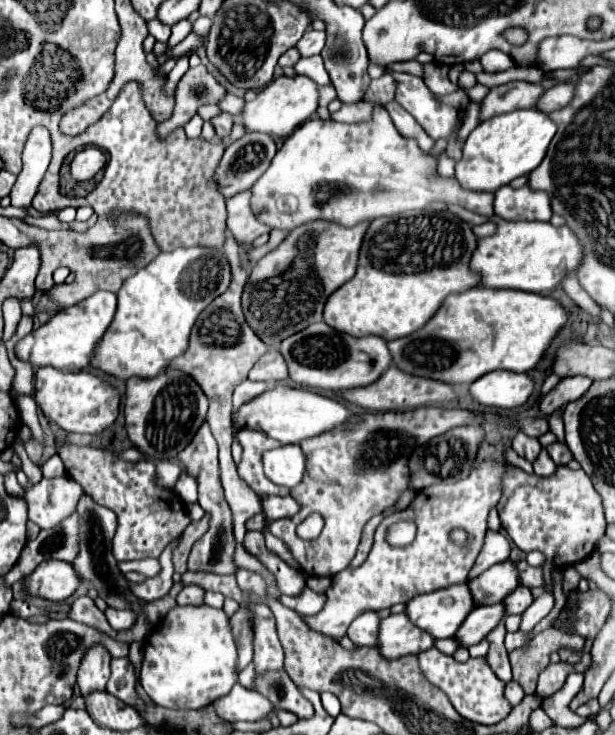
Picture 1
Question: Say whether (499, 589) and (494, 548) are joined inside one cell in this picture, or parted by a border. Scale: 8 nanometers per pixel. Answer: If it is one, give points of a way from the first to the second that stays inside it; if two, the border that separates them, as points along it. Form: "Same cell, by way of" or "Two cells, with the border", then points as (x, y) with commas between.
Two cells, with the border (469, 580), (478, 578), (482, 572), (491, 568), (494, 564), (505, 562), (510, 557)

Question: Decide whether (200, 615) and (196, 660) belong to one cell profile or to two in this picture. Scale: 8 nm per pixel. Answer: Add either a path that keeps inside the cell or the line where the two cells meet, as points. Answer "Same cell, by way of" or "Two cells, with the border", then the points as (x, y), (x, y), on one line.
Same cell, by way of (198, 637)

